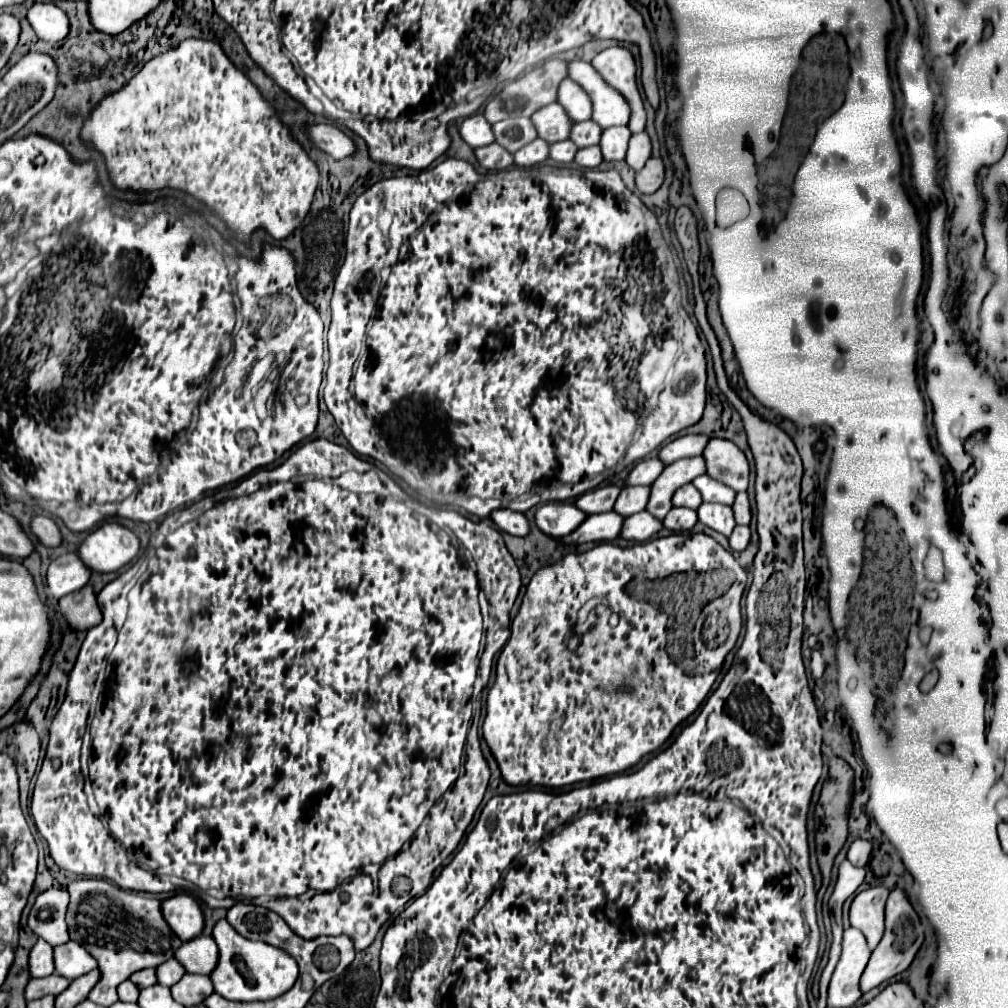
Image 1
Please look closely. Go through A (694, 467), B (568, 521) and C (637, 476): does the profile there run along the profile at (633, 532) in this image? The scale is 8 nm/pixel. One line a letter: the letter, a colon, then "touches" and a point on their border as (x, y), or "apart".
A: touches (653, 515)
B: apart
C: apart

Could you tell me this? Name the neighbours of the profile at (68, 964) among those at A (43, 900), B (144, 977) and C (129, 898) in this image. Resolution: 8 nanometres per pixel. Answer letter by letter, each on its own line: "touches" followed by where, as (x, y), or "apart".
A: touches (61, 943)
B: apart
C: touches (86, 951)

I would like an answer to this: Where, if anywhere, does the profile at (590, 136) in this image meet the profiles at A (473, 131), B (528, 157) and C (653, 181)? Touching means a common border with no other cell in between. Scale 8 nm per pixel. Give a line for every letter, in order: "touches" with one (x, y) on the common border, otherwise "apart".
A: apart
B: apart
C: apart

